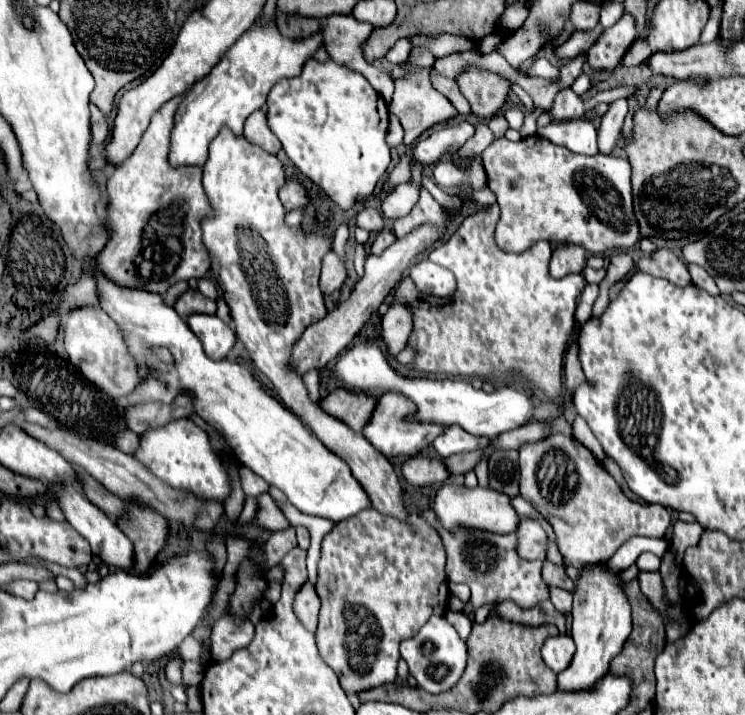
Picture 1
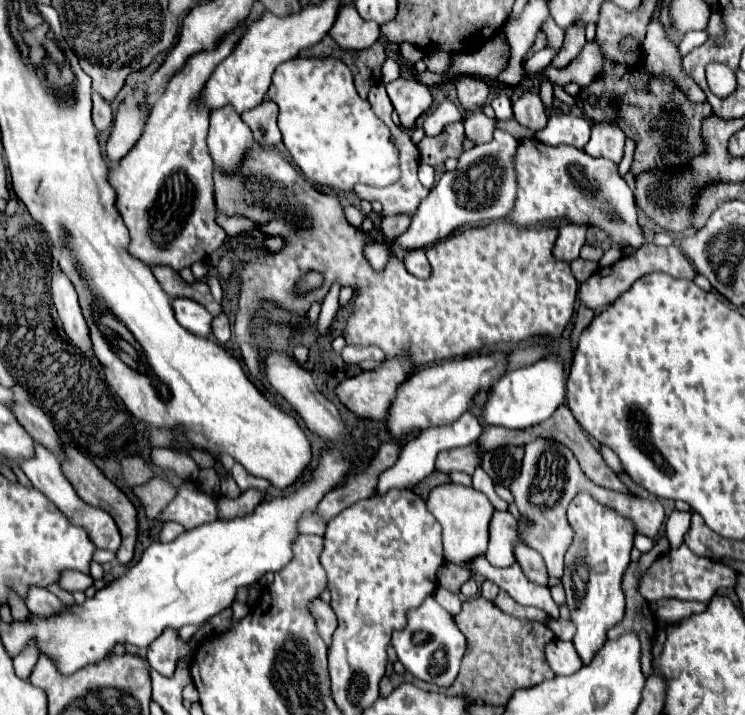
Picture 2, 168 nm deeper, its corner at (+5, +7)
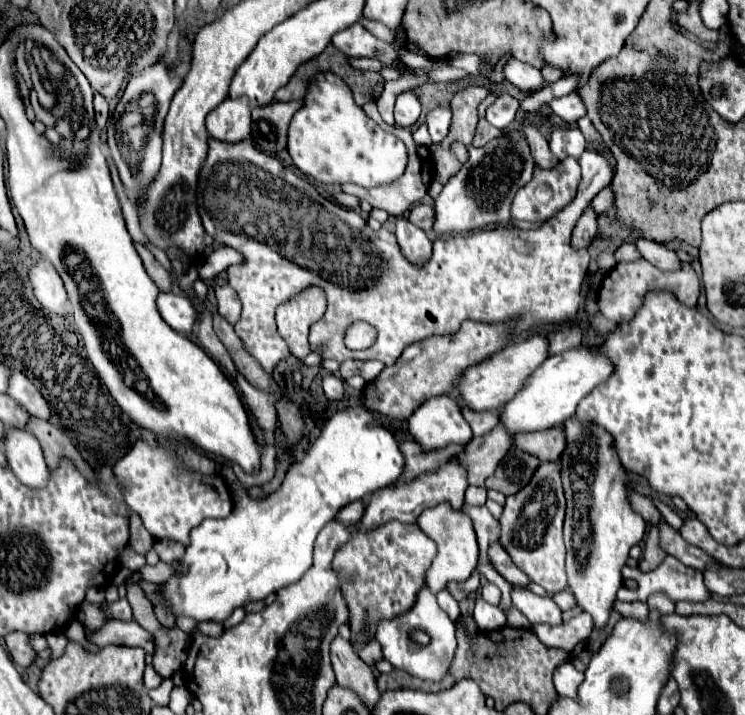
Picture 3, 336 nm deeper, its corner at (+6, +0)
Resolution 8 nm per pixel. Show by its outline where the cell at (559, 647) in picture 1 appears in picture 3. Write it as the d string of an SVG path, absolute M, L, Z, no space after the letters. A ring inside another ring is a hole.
M571 661L561 663L561 667L557 667L557 671L553 673L553 681L555 681L555 689L559 695L573 697L577 693L577 687L583 681L583 673L577 671Z

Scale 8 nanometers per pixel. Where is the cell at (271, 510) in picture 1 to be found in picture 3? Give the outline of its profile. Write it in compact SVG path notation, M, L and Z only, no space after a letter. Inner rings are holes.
M357 501L357 503L351 503L351 505L347 505L347 507L343 507L337 515L335 515L335 519L333 521L339 521L339 523L359 523L359 519L361 519L361 515L363 515L363 509L365 509L365 503L361 503L361 501Z

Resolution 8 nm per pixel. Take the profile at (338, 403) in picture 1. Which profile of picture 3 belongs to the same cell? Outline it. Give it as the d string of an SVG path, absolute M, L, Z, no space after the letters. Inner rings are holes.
M465 321L461 329L453 335L443 335L443 337L429 337L425 341L409 345L397 363L393 367L387 367L379 373L379 377L363 389L361 403L383 417L403 421L413 415L413 411L431 397L445 395L449 389L457 383L457 377L461 371L473 363L483 361L485 357L497 353L503 349L511 339L505 335L505 325L487 325L487 323L475 323L475 321Z

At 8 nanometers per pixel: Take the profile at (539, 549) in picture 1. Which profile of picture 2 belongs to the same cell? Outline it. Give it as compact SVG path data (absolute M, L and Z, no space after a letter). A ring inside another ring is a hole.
M494 512L488 528L486 560L496 568L508 568L514 560L514 544L518 540L518 522L510 512Z

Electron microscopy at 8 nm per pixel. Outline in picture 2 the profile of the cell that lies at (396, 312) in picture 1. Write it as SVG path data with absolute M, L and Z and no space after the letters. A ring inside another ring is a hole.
M346 346L344 348L344 362L346 364L358 364L362 360L376 360L376 362L382 362L386 356L380 348L354 348L354 346Z

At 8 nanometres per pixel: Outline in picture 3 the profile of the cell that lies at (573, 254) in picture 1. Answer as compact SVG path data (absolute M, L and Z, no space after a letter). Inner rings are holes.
M587 209L581 219L577 221L575 229L573 229L573 235L571 235L571 243L573 243L573 249L587 249L597 233L597 221L595 221L595 213L591 209Z

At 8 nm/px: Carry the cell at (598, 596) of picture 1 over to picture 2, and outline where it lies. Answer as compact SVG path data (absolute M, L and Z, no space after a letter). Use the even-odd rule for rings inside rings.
M580 490L568 506L568 522L574 530L574 542L564 558L562 584L566 588L566 604L570 618L576 624L574 646L584 664L588 664L606 642L606 632L624 616L622 576L630 564L630 550L634 546L634 522L616 510L596 502L590 492Z

